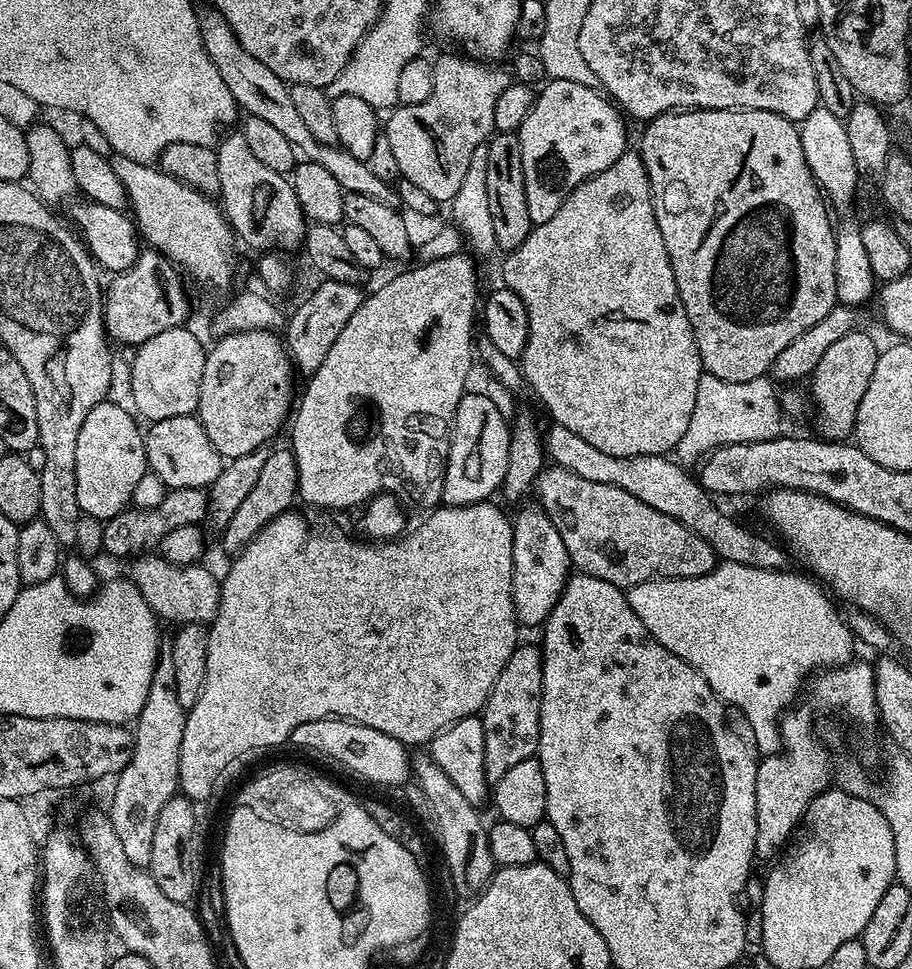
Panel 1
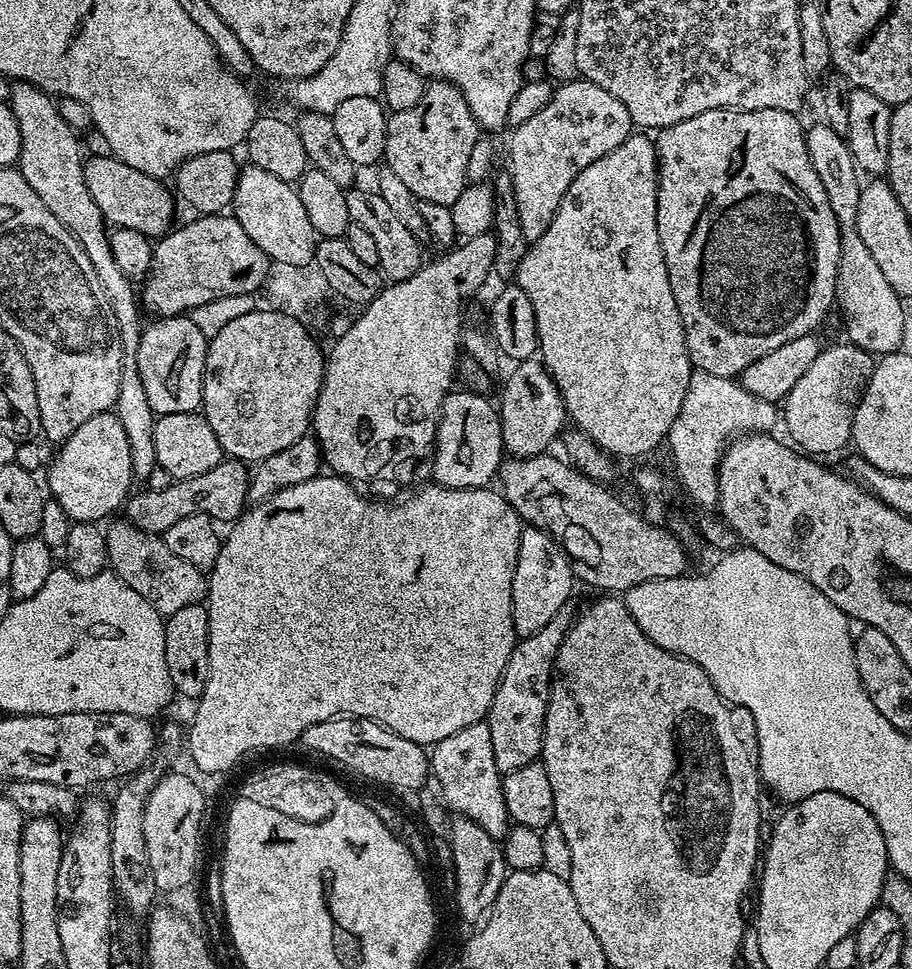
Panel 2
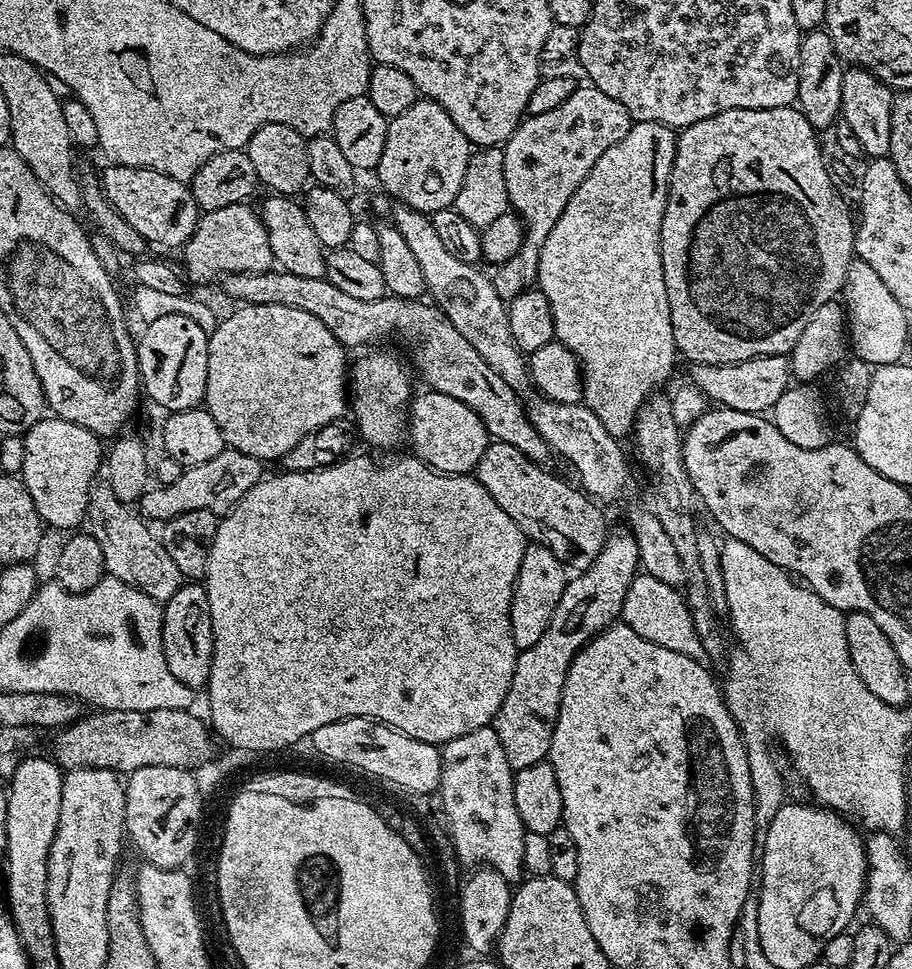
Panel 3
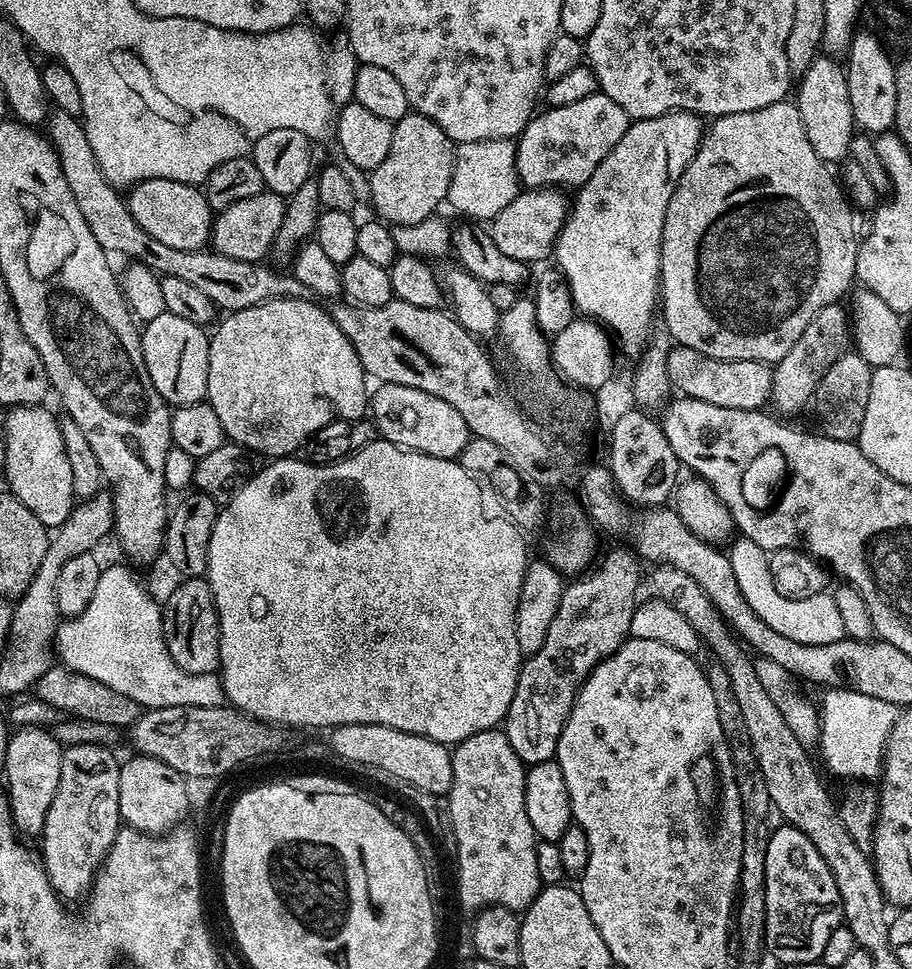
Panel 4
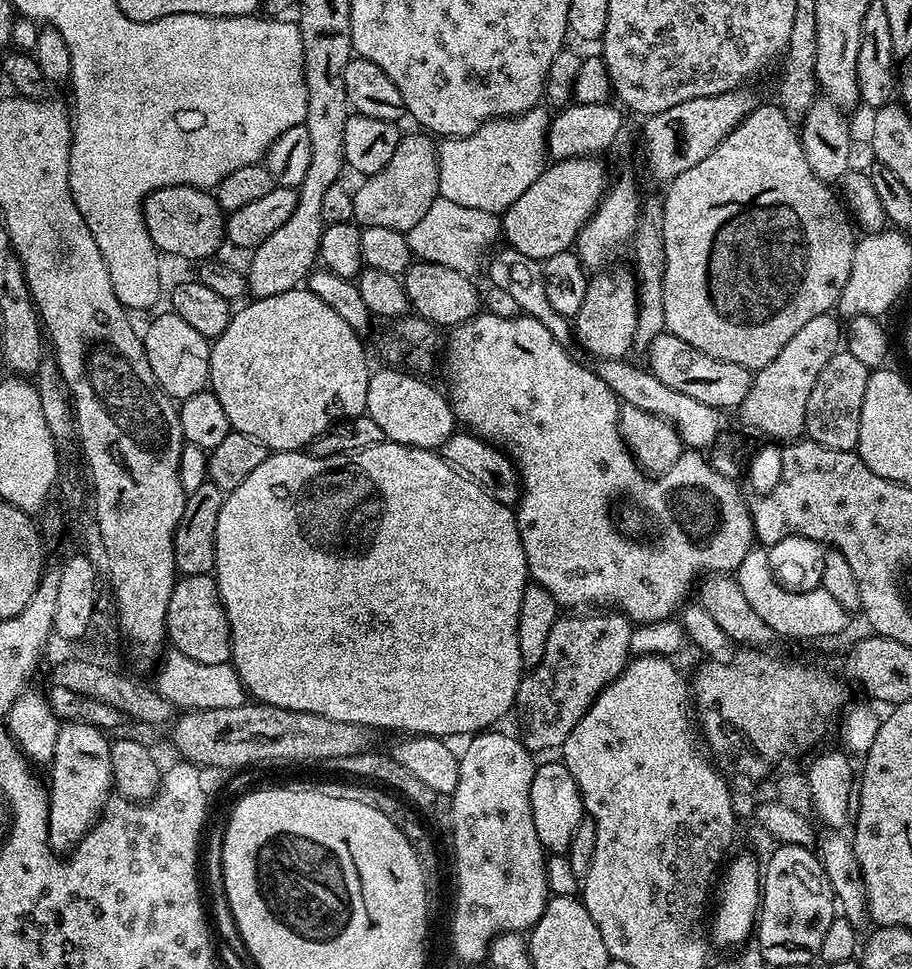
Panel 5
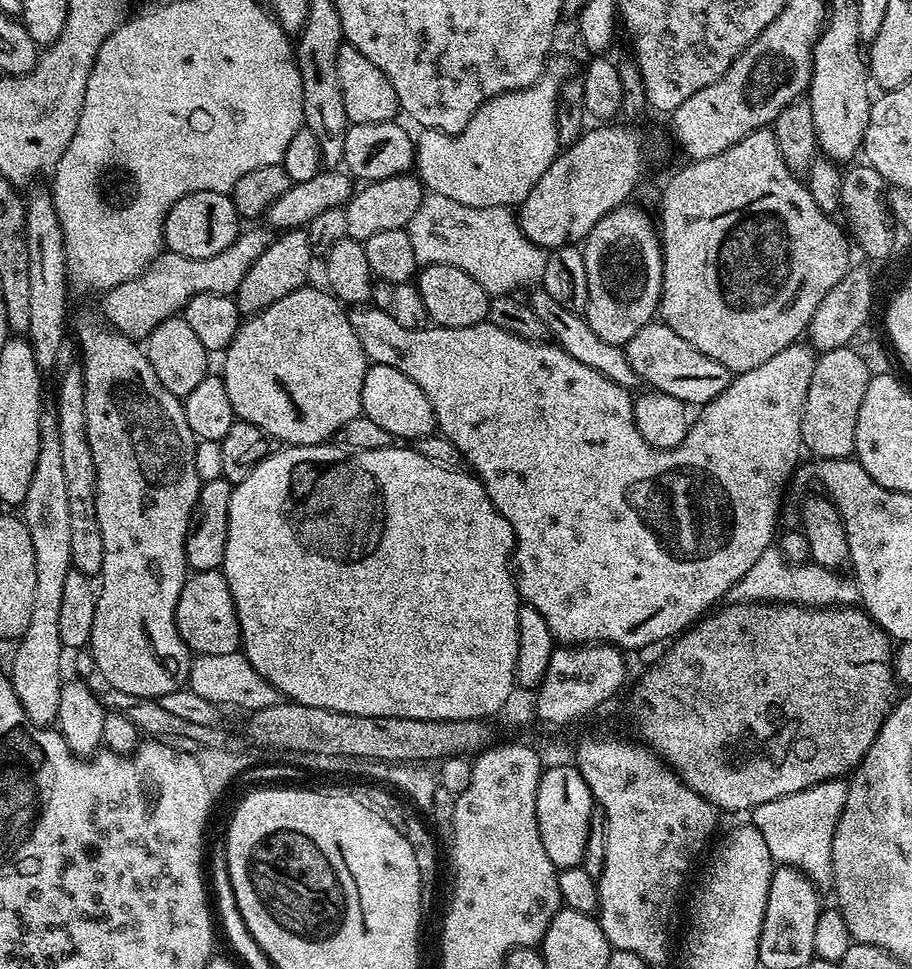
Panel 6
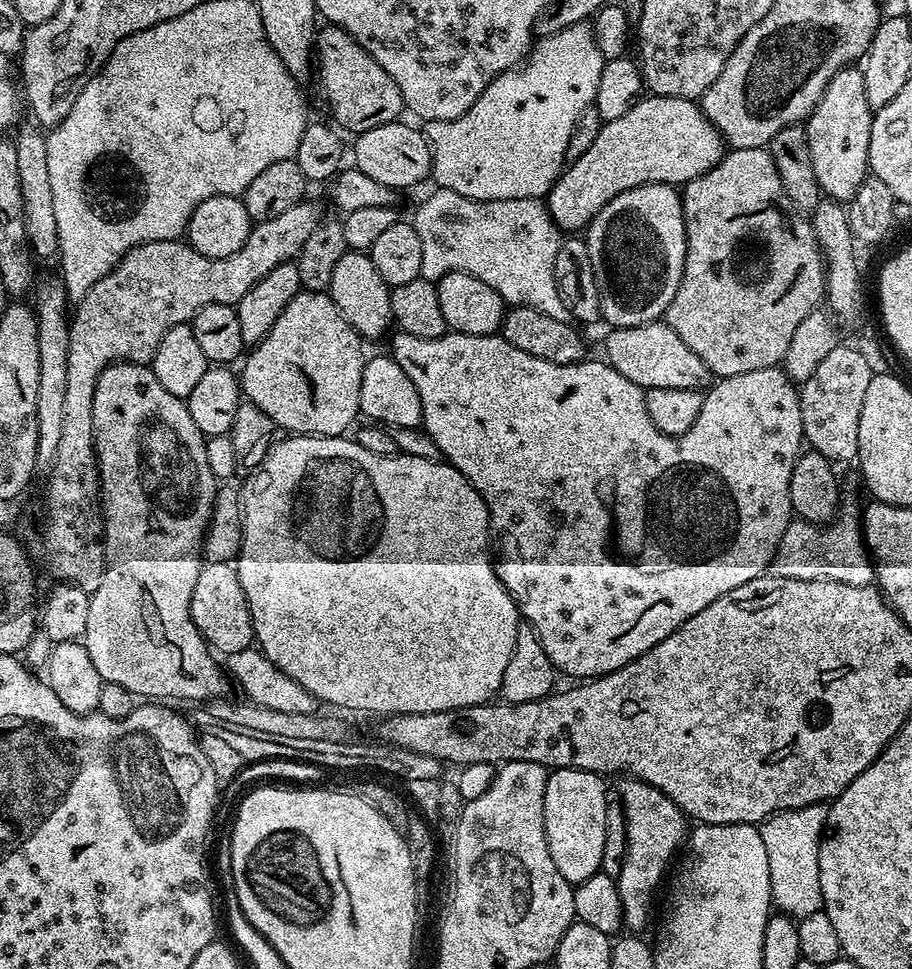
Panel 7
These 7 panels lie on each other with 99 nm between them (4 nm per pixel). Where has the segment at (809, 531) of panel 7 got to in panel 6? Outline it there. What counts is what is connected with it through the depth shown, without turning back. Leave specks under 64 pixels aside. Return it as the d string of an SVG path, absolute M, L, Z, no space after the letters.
M775 547L767 548L742 574L735 591L740 592L739 599L744 602L779 602L781 604L802 604L805 608L830 608L833 606L852 606L860 599L860 590L851 579L843 580L831 568L820 568L813 562L796 564L793 568L784 568L784 556L776 552Z

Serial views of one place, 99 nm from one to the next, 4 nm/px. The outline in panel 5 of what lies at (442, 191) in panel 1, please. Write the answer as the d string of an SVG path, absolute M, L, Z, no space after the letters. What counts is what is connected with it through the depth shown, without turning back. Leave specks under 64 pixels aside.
M415 131L409 136L408 133L401 135L398 150L394 150L390 162L386 162L386 166L382 166L382 170L378 170L373 176L363 177L359 181L361 184L354 188L352 201L357 225L365 228L386 226L389 230L407 234L440 196L437 145L431 135Z

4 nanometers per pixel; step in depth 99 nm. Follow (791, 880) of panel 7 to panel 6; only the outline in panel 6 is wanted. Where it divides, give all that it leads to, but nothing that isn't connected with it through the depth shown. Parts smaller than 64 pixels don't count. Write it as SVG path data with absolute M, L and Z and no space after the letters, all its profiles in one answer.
M847 779L827 780L806 790L774 798L774 802L758 805L751 809L750 823L756 827L758 834L762 834L762 838L766 838L766 846L777 865L797 868L812 880L817 889L828 890L832 888L834 830L838 826L842 806L846 806L847 793Z

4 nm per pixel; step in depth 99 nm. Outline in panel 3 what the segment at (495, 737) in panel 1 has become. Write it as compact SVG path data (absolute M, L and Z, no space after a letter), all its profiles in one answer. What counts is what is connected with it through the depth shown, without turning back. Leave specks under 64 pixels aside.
M613 527L598 558L594 558L590 567L573 575L566 590L562 590L562 598L558 598L558 606L554 606L554 618L550 618L546 634L517 655L510 690L506 690L506 698L494 721L498 742L502 742L506 762L510 762L513 770L547 761L566 674L577 654L599 632L621 619L626 590L630 590L630 582L638 575L640 567L638 542L632 537L631 528Z

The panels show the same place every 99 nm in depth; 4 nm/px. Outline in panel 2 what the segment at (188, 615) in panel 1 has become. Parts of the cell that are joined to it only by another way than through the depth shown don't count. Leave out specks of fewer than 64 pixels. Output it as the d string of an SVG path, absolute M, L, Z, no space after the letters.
M116 519L107 525L104 533L111 571L122 578L126 586L138 590L138 594L142 594L142 598L146 598L146 602L150 602L150 606L154 606L154 610L158 610L161 616L167 618L178 614L182 606L199 604L207 597L208 582L205 573L190 566L190 562L185 562L183 558L170 554L166 542L157 533L143 532L129 524L127 519Z

